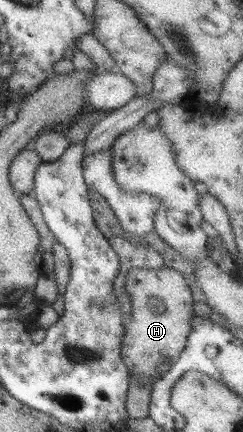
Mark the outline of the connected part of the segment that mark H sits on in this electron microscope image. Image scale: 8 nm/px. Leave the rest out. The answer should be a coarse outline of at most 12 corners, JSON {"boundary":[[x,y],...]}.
{"boundary":[[169,267],[131,268],[121,359],[149,381],[179,356],[192,295]]}

